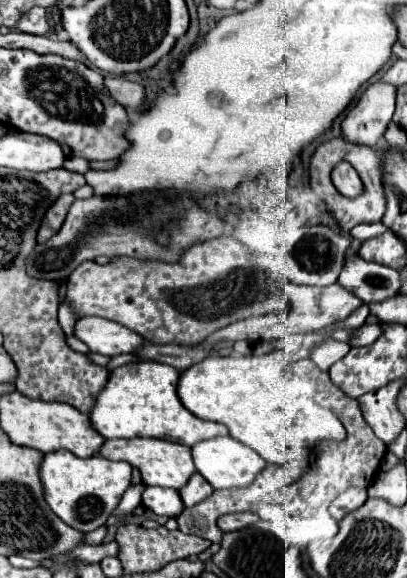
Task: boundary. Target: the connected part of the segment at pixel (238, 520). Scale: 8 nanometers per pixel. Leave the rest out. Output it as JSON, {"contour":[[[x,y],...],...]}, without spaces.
{"contour":[[[235,512],[235,514],[227,514],[227,516],[221,516],[219,518],[219,528],[223,532],[229,532],[229,530],[241,530],[245,526],[251,526],[253,522],[257,522],[259,516],[253,514],[253,512]]]}

